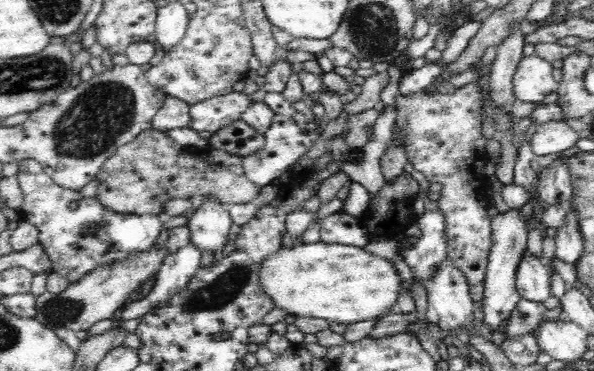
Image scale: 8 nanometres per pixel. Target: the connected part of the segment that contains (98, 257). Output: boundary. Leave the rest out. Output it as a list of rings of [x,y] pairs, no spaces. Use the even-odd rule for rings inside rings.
[[[33,159],[19,163],[16,178],[18,178],[18,185],[22,188],[24,198],[22,207],[17,210],[20,220],[27,219],[38,228],[38,245],[46,250],[53,271],[62,275],[69,283],[82,279],[83,275],[88,275],[96,267],[106,267],[107,264],[118,263],[120,259],[126,259],[128,255],[134,255],[135,252],[150,251],[150,247],[154,247],[156,238],[162,231],[165,218],[163,215],[134,215],[112,211],[102,204],[100,199],[80,195],[78,189],[74,191],[60,187]],[[71,201],[78,201],[76,209],[69,207]]]

